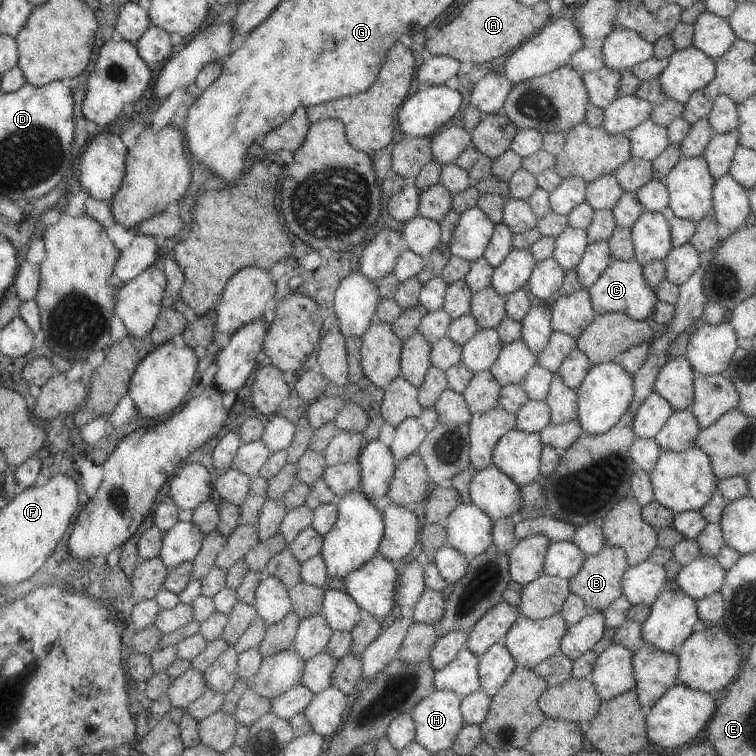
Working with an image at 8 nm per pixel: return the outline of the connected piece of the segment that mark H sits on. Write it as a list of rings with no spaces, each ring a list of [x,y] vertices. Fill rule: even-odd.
[[[435,689],[429,696],[420,699],[409,711],[411,721],[414,723],[413,741],[431,755],[450,749],[458,729],[464,724],[458,710],[460,700],[453,692],[444,689]]]

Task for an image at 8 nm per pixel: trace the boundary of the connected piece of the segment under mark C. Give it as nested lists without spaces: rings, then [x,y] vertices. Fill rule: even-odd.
[[[634,259],[612,261],[587,290],[592,310],[596,315],[618,311],[634,320],[644,320],[653,313],[653,306],[657,300],[653,290],[645,284],[640,263]]]

